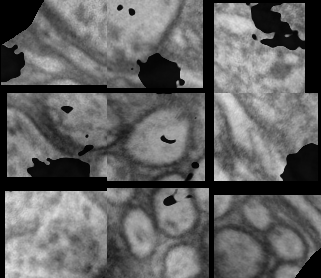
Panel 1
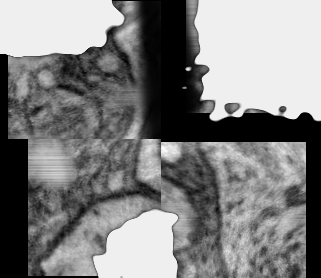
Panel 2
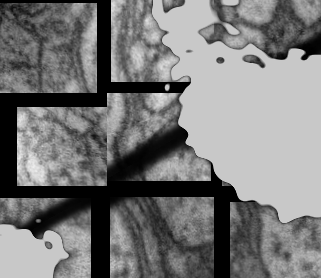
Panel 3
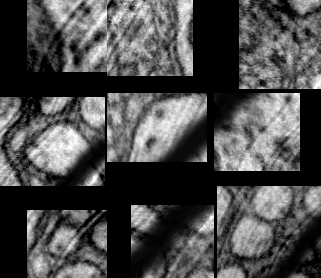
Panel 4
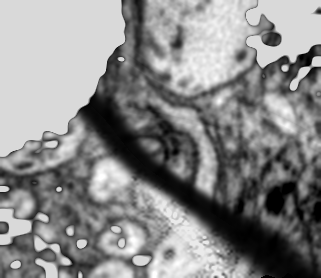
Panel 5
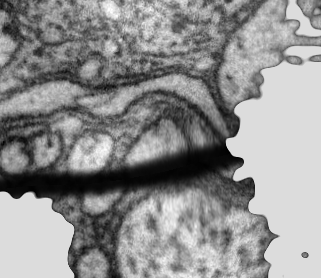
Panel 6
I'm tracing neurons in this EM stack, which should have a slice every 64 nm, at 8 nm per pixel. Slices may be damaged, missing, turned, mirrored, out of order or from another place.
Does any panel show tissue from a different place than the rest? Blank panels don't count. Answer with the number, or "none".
none

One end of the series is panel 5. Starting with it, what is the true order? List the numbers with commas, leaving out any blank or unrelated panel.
5, 1, 3, 6, 4, 2

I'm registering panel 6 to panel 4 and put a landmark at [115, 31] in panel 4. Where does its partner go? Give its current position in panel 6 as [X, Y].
[163, 10]

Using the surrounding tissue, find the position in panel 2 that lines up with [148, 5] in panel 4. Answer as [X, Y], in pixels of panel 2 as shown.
[93, 100]

